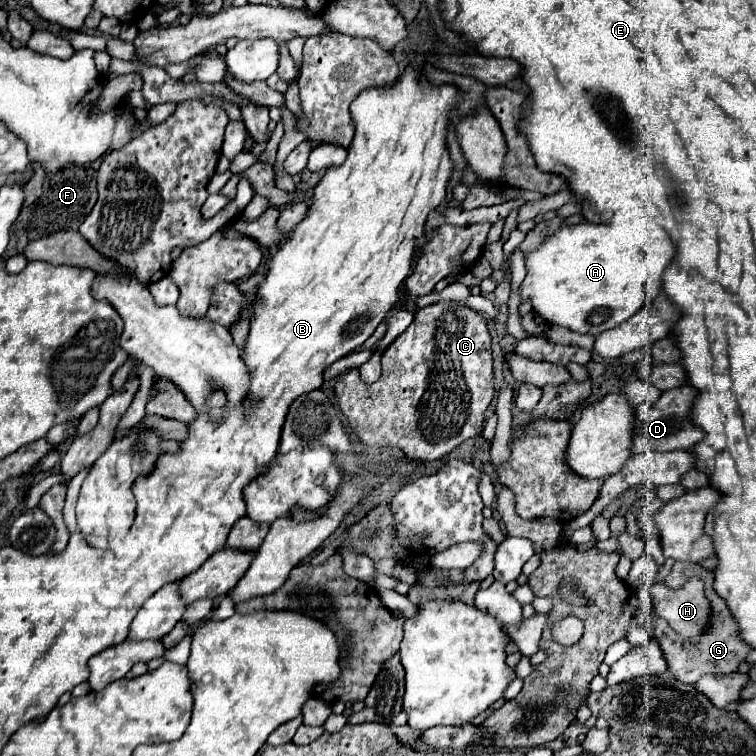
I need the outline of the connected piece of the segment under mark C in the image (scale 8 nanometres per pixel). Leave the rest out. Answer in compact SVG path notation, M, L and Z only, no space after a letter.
M436 302L436 304L430 304L422 310L418 310L414 314L414 320L412 324L406 328L406 332L402 332L382 354L382 376L378 382L374 384L364 384L358 376L358 370L348 370L346 374L342 374L336 384L334 384L334 396L338 400L338 406L342 410L342 414L346 416L350 428L354 430L356 438L360 442L364 442L366 446L370 448L398 448L402 450L406 456L410 456L410 460L420 460L420 462L430 462L430 460L438 460L438 458L444 458L446 454L450 454L454 448L458 448L464 440L468 438L476 438L482 430L482 422L484 422L484 416L486 416L486 410L492 402L492 396L494 396L494 372L492 372L492 352L490 352L490 334L488 334L488 328L486 328L486 320L474 312L472 308L464 306L464 304L458 304L458 302Z

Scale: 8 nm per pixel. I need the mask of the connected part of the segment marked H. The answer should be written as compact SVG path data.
M690 578L680 590L670 590L664 584L650 588L652 606L668 626L682 636L696 636L708 626L710 606L704 596L704 584L700 578Z

